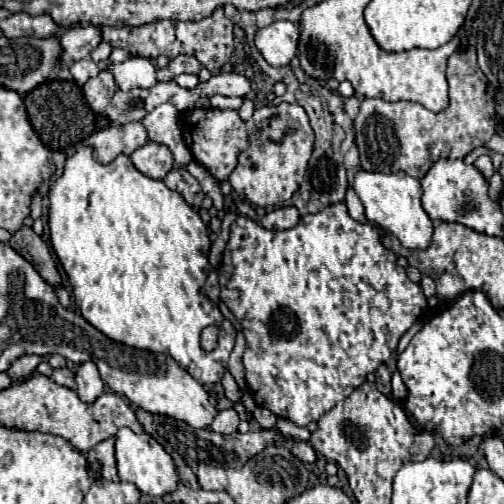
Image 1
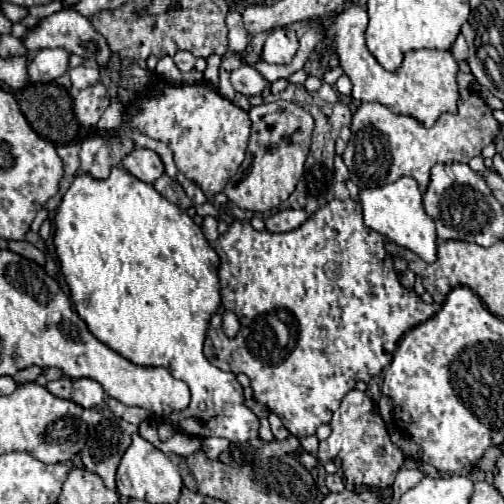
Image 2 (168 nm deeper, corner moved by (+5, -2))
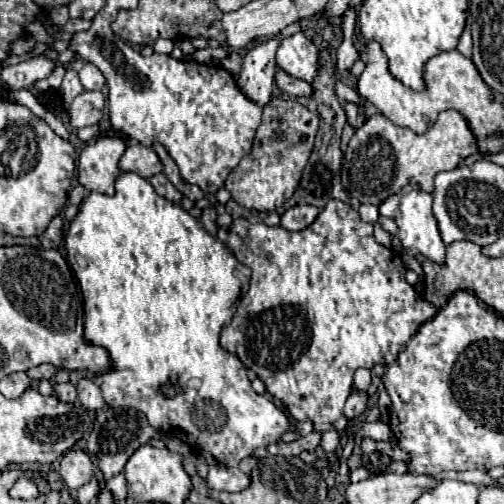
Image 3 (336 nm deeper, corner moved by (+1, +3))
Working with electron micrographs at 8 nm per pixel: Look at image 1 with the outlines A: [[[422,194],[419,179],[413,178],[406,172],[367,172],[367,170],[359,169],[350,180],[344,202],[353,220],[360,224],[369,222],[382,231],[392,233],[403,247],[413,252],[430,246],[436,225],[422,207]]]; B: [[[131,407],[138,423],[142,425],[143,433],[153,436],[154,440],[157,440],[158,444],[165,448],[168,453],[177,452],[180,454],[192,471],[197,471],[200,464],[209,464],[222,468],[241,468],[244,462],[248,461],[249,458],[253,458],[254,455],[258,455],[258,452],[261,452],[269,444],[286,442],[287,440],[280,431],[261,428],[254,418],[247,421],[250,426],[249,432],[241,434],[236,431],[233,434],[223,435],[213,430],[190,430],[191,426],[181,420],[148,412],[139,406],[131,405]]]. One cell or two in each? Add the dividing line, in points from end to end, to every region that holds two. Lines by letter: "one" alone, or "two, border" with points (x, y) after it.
A: two, border (349, 186), (363, 205), (364, 217), (368, 221)
B: one

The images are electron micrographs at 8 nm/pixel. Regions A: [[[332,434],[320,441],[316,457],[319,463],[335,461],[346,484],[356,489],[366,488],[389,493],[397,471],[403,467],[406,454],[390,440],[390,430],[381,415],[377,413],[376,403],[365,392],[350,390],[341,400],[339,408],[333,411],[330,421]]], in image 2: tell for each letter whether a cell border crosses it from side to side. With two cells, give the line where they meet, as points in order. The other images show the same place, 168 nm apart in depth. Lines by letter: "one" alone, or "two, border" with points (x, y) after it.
A: one

